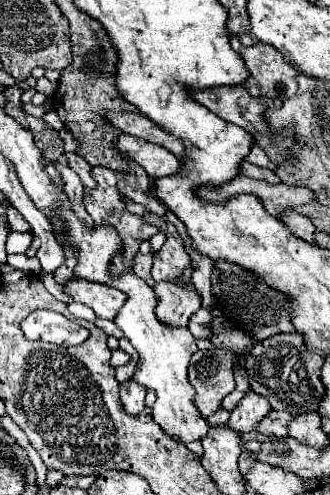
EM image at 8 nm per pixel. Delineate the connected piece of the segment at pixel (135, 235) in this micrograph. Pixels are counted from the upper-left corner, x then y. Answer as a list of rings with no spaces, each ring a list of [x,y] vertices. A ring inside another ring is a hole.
[[[93,167],[91,169],[91,177],[97,181],[97,187],[95,189],[85,189],[83,193],[83,203],[85,203],[85,209],[87,213],[93,217],[93,221],[107,221],[111,225],[115,225],[119,237],[123,239],[123,257],[115,257],[115,273],[123,273],[123,269],[131,269],[131,261],[135,257],[135,253],[139,251],[139,245],[141,241],[149,239],[151,235],[155,235],[159,229],[155,225],[151,225],[145,217],[141,215],[135,215],[127,209],[125,201],[123,201],[123,193],[119,191],[119,181],[125,181],[129,173],[123,173],[123,171],[113,171],[109,167]]]

